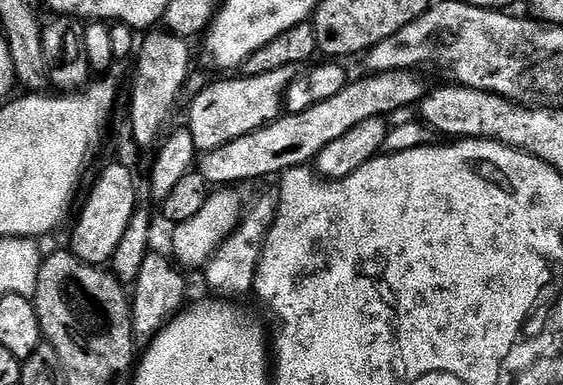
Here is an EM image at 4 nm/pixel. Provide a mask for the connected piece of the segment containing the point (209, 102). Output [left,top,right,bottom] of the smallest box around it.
[185,68,295,153]

